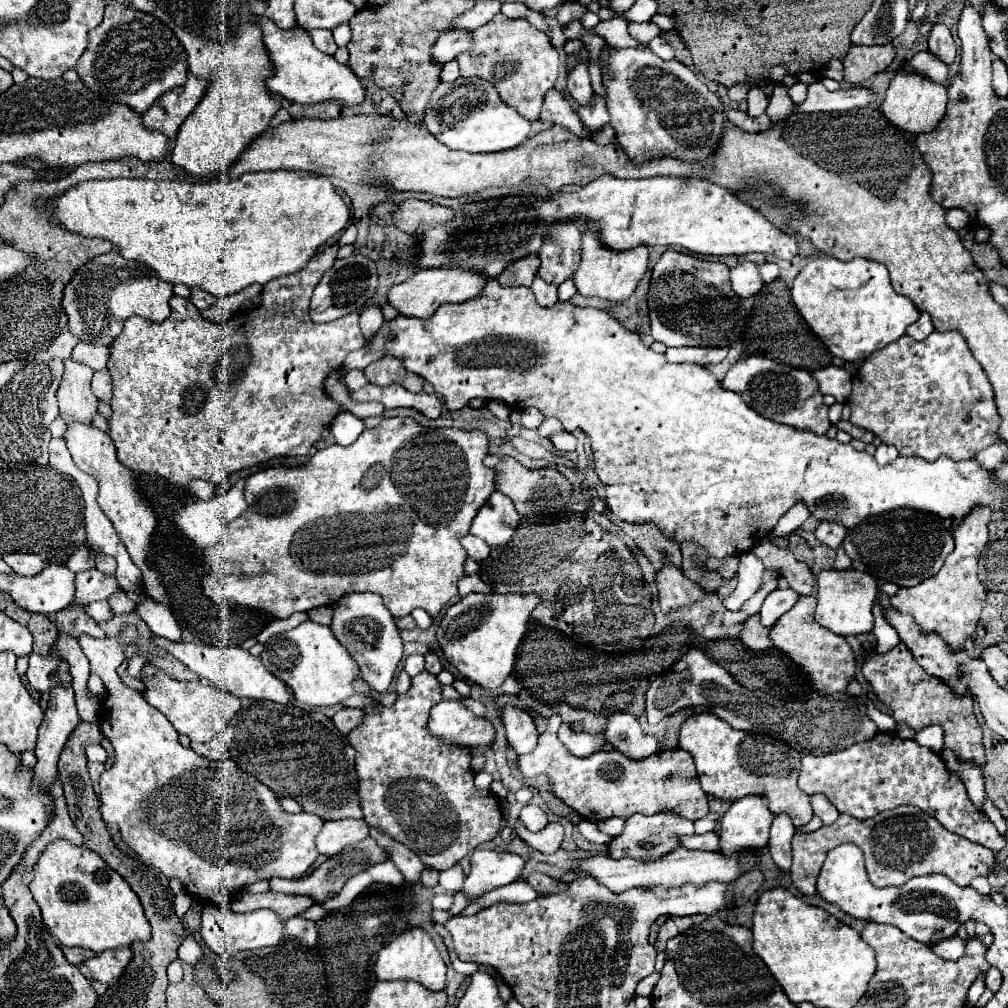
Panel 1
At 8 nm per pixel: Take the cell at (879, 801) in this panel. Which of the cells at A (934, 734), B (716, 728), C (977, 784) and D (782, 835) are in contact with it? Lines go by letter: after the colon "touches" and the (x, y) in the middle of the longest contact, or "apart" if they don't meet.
A: touches (926, 746)
B: touches (797, 778)
C: touches (963, 783)
D: apart

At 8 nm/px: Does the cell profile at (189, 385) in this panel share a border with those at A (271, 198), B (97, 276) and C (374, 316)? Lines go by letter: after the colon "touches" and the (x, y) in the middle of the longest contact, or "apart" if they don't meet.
A: touches (292, 273)
B: touches (145, 319)
C: touches (360, 327)

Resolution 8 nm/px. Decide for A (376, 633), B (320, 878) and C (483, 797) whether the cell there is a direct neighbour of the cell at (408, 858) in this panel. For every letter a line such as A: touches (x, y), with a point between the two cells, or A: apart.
A: apart
B: touches (379, 846)
C: touches (398, 842)

